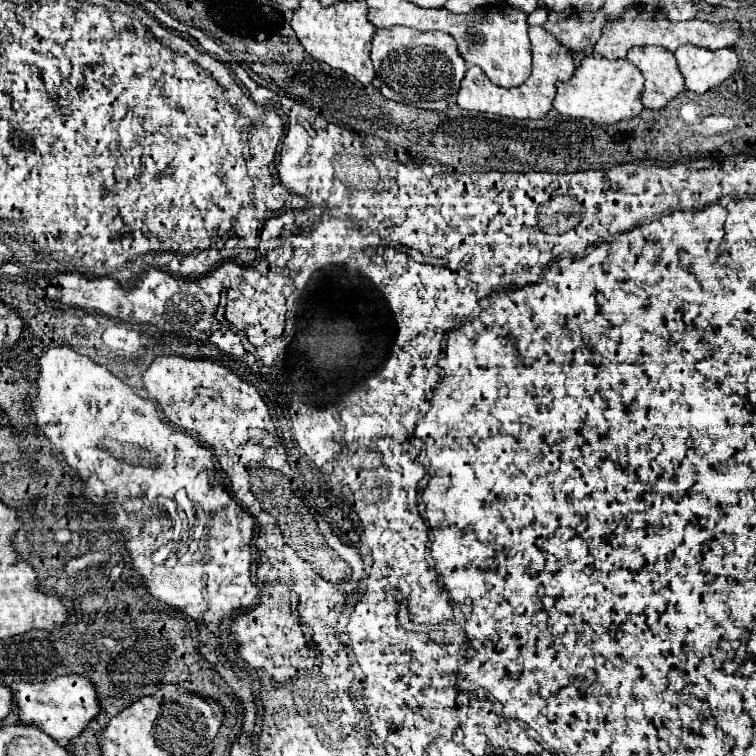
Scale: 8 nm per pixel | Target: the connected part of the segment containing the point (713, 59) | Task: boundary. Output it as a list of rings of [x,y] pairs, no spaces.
[[[680,46],[674,52],[678,60],[678,68],[684,76],[686,88],[698,94],[704,94],[706,90],[712,90],[720,86],[726,78],[730,78],[740,58],[732,48],[722,50],[702,50],[698,46]]]

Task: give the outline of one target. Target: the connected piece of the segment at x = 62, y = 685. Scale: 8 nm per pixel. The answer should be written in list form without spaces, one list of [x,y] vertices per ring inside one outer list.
[[[58,676],[50,682],[16,682],[10,686],[18,704],[22,724],[34,724],[56,742],[76,738],[84,726],[98,714],[98,698],[94,686],[82,676]]]

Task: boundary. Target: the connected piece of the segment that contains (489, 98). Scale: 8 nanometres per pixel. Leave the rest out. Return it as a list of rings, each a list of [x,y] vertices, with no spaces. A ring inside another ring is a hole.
[[[542,26],[530,28],[528,34],[530,34],[530,42],[532,42],[532,56],[534,56],[534,68],[532,68],[530,78],[516,88],[500,88],[496,84],[492,84],[478,66],[472,66],[466,72],[466,76],[462,78],[462,86],[456,96],[456,102],[460,108],[500,114],[500,116],[508,116],[508,118],[544,118],[552,110],[552,102],[556,96],[556,84],[568,82],[574,74],[572,52],[568,48],[564,48],[562,44],[558,44],[558,40]]]

